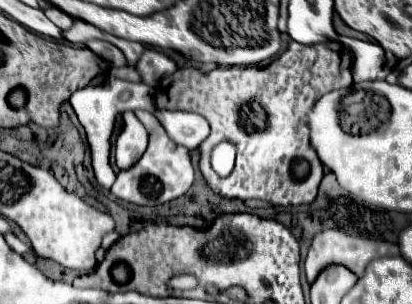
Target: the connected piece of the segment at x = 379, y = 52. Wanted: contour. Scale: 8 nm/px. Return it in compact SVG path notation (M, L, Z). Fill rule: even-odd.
M341 36L341 42L353 52L353 80L385 80L389 68L385 64L385 52L379 44L363 42L355 38Z

